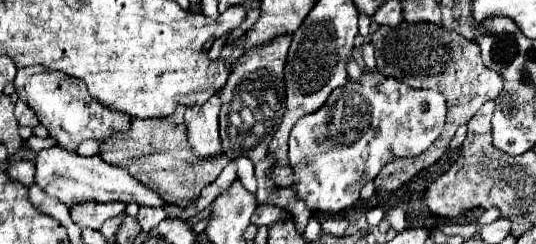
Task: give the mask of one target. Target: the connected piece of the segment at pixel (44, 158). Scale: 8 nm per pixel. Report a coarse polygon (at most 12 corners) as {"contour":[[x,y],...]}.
{"contour":[[61,146],[39,152],[37,186],[67,206],[169,206],[127,170]]}

